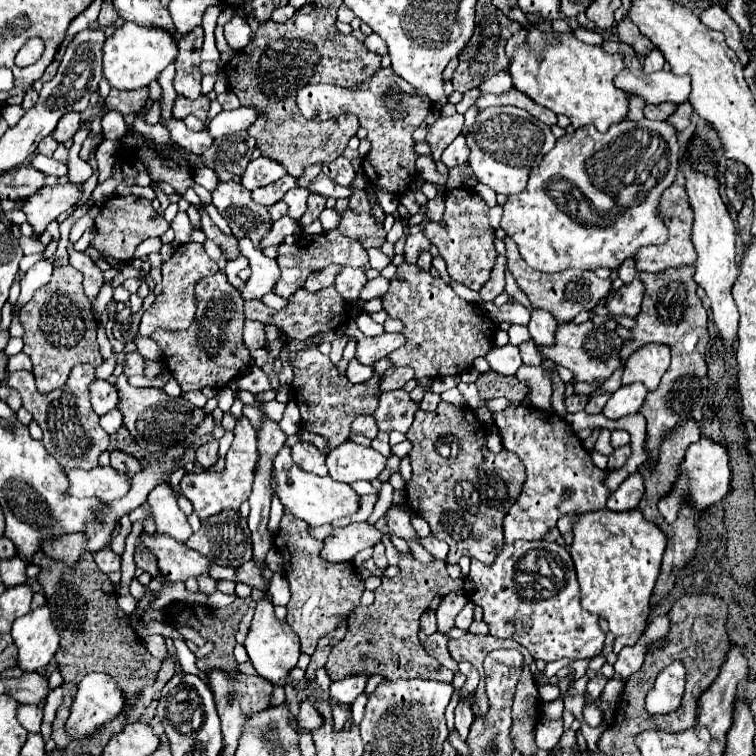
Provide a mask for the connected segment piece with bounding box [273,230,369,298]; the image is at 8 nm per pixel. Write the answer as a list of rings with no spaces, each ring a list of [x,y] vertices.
[[[331,230],[331,232],[321,232],[315,236],[301,236],[295,244],[281,244],[279,246],[279,256],[277,256],[277,264],[281,268],[281,278],[275,286],[275,294],[289,298],[291,294],[295,294],[295,290],[303,288],[303,282],[309,278],[311,272],[321,270],[329,264],[341,264],[341,266],[353,266],[353,268],[363,268],[369,264],[369,256],[365,252],[365,248],[353,240],[343,236],[339,230]]]

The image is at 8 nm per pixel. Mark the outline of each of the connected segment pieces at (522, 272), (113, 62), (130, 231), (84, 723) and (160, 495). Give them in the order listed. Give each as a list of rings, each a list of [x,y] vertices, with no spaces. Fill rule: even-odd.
[[[507,238],[505,246],[507,246],[507,264],[509,264],[517,284],[521,286],[521,290],[527,292],[533,308],[551,312],[557,322],[571,322],[579,312],[593,310],[597,306],[597,302],[601,298],[605,298],[607,292],[611,290],[611,278],[601,280],[591,270],[563,270],[559,274],[537,272],[531,266],[527,266],[527,262],[523,262],[519,248],[515,246],[513,240]]]
[[[125,22],[115,28],[113,36],[109,36],[103,44],[103,76],[117,90],[137,90],[149,86],[157,76],[175,60],[177,44],[175,40],[161,28],[145,28],[133,22]]]
[[[129,194],[129,196],[115,196],[109,202],[105,202],[103,212],[95,218],[95,230],[97,236],[91,242],[93,248],[119,262],[129,262],[133,260],[135,248],[151,236],[163,236],[165,230],[169,230],[169,222],[153,210],[147,198]]]
[[[87,674],[71,706],[67,734],[73,740],[85,738],[97,726],[113,720],[125,706],[125,694],[109,674]]]
[[[159,484],[155,486],[155,490],[151,490],[151,494],[147,496],[149,504],[153,508],[153,518],[157,522],[157,532],[167,534],[171,538],[175,538],[177,542],[187,542],[187,538],[193,534],[187,516],[179,510],[177,500],[171,492],[169,484]]]

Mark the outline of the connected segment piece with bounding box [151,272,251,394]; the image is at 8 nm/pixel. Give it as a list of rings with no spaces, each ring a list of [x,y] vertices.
[[[223,272],[201,278],[195,284],[197,294],[197,314],[195,322],[187,330],[155,330],[151,338],[163,350],[163,362],[169,372],[179,380],[183,394],[193,390],[203,390],[205,386],[223,390],[231,380],[241,378],[249,366],[251,356],[247,346],[243,346],[243,296],[233,288]]]

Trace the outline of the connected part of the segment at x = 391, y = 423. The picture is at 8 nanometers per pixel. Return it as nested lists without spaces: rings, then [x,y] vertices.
[[[399,388],[395,392],[383,392],[373,416],[377,418],[379,430],[383,432],[397,430],[405,434],[413,424],[413,416],[417,410],[419,410],[419,404],[411,400],[409,392]]]

